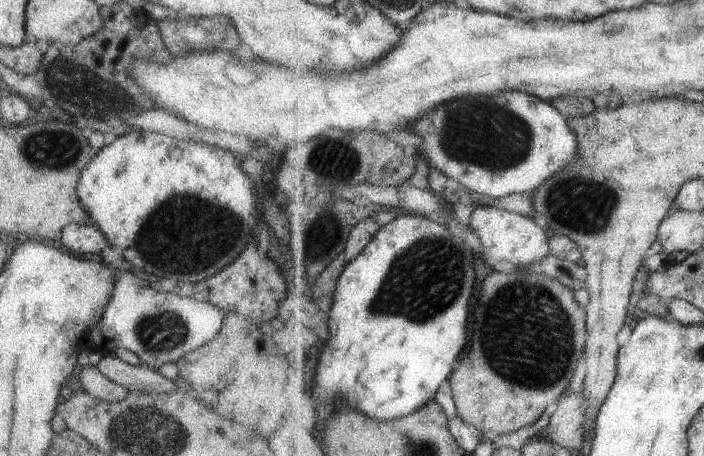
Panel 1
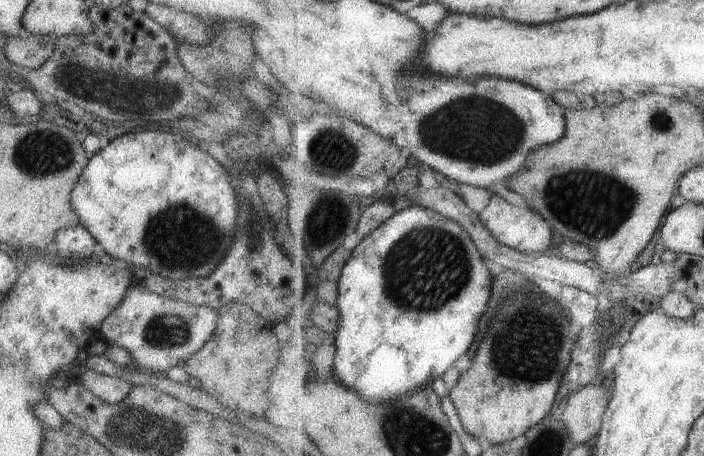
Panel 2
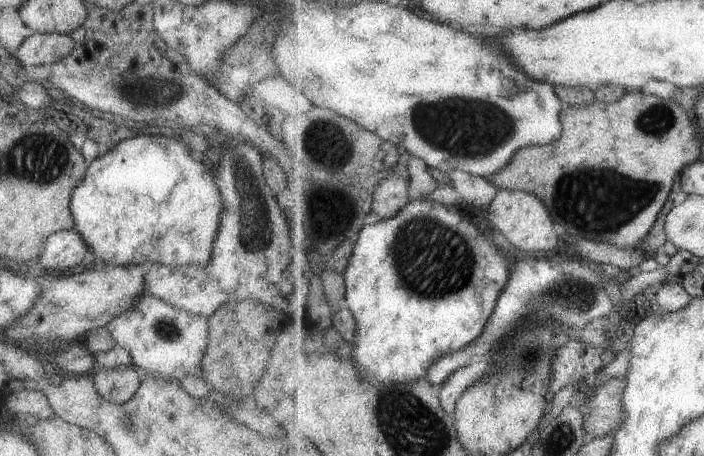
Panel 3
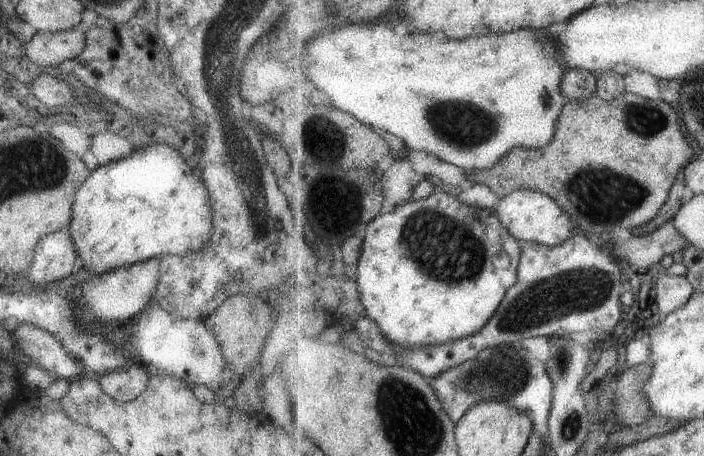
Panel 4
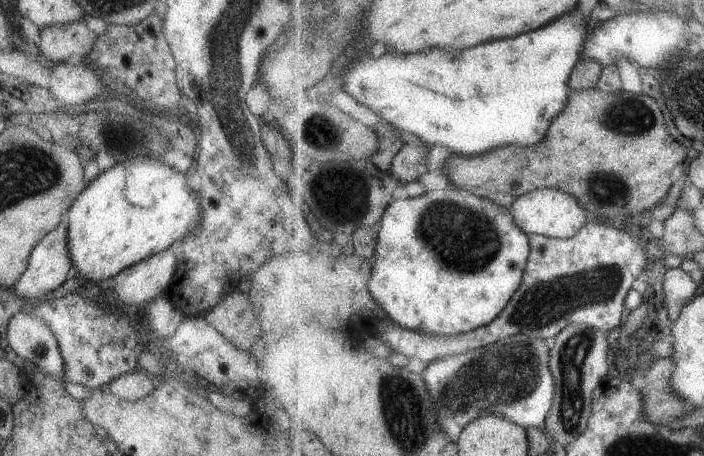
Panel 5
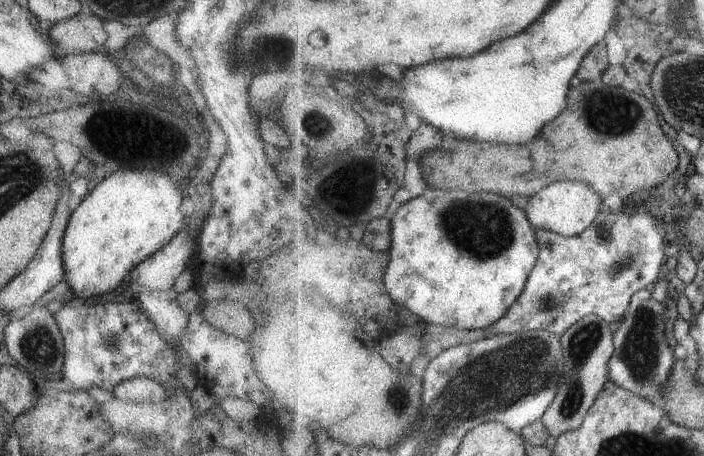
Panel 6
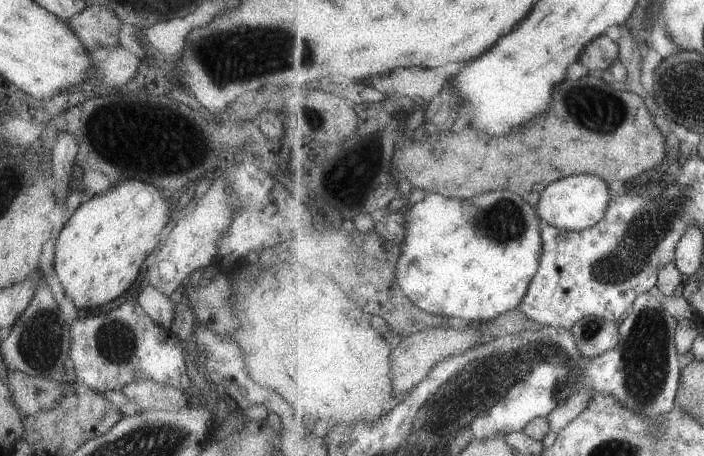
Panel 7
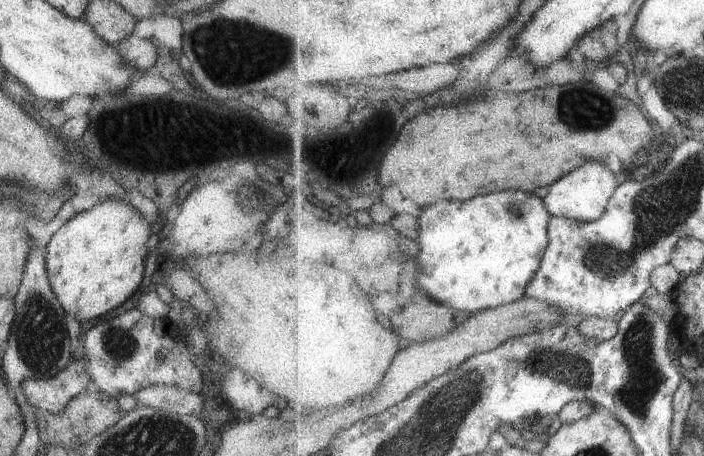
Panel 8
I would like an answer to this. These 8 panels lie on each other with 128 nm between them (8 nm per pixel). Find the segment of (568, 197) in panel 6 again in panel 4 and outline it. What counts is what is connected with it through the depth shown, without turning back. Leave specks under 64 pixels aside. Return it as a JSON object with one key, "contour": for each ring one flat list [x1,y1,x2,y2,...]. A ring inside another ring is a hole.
{"contour":[[515,189,507,197,500,199,495,212,501,224,509,228,511,236,517,238,519,242,533,242,533,244,543,244,543,246,559,246,566,242,574,233,573,222,569,216,556,204,555,200,530,189]]}

